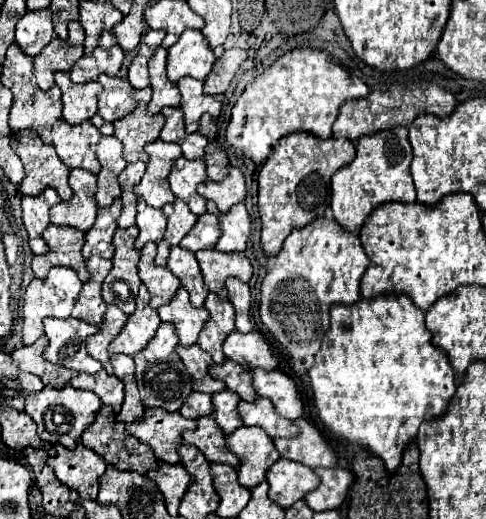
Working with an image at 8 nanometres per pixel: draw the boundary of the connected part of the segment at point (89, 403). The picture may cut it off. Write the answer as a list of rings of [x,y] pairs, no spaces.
[[[67,385],[63,389],[45,387],[43,391],[27,397],[25,413],[37,423],[37,433],[43,441],[61,443],[67,449],[75,449],[81,433],[93,423],[101,405],[103,405],[101,399],[97,395],[93,395],[91,391],[79,391],[79,389],[73,389],[71,385]]]

